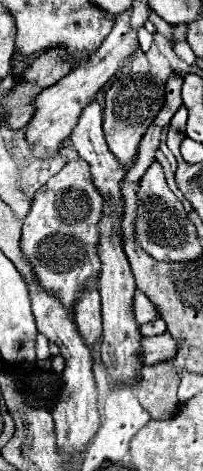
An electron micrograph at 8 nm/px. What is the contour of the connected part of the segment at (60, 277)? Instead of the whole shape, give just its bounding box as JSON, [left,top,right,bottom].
[20,160,104,310]

